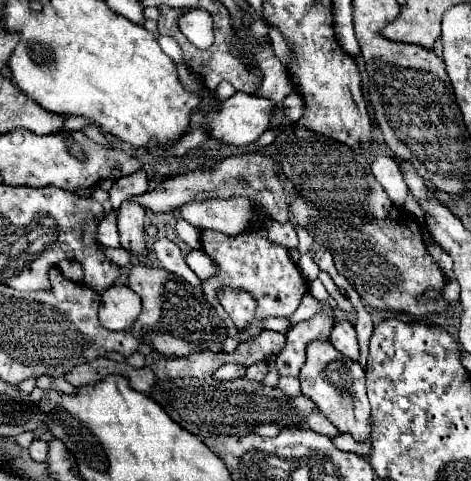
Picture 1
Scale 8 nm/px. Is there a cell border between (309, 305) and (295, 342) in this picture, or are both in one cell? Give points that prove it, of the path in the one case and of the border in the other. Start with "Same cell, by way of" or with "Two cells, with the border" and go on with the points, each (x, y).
Two cells, with the border (293, 325), (305, 321), (306, 319), (312, 318), (316, 313), (319, 313), (325, 307)

